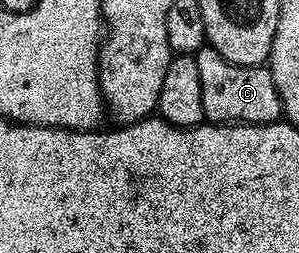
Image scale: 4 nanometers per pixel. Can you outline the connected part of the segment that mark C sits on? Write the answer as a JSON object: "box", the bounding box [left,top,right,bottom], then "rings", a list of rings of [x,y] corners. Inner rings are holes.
{"box":[194,44,283,124],"rings":[[[204,44],[194,55],[197,72],[201,72],[201,104],[203,116],[211,124],[262,124],[278,122],[283,114],[281,96],[277,92],[277,84],[273,84],[273,76],[266,65],[242,66],[225,60],[209,44]]]}

